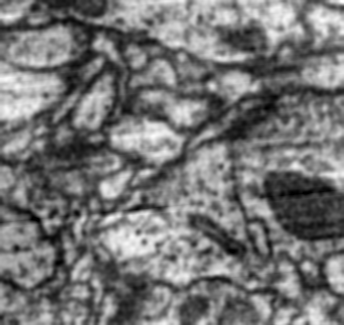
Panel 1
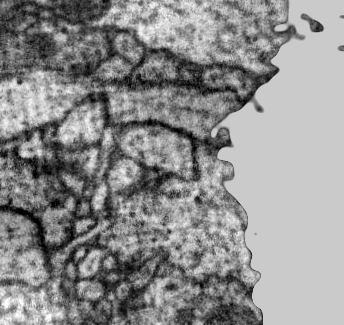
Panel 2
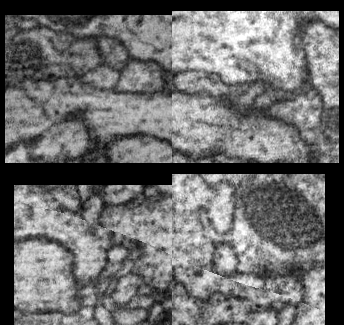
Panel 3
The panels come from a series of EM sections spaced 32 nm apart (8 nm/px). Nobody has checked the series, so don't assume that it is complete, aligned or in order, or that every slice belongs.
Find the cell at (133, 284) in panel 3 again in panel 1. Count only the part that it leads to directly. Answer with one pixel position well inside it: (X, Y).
(82, 272)

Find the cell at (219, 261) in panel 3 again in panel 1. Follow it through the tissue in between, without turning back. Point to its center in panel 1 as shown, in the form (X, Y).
(258, 233)

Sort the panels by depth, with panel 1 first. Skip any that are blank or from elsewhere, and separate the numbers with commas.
1, 2, 3

